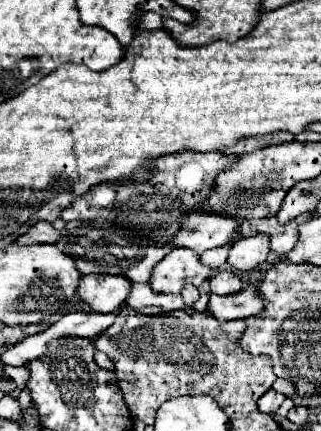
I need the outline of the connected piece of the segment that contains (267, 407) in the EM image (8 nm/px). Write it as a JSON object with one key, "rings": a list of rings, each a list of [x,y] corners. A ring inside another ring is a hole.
{"rings":[[[270,389],[270,391],[266,391],[266,393],[258,399],[258,409],[260,409],[262,413],[270,413],[270,415],[274,415],[274,413],[278,411],[278,407],[282,405],[284,399],[286,399],[286,397],[284,397],[282,393]]]}

